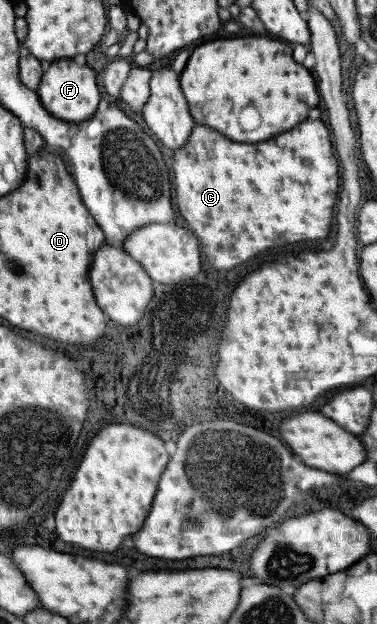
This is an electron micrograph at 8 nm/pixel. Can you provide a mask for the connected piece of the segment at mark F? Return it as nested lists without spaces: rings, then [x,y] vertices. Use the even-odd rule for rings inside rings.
[[[68,58],[51,61],[44,66],[42,77],[37,85],[37,96],[41,106],[56,119],[67,122],[91,121],[100,91],[96,86],[95,72],[89,66],[76,65]]]

